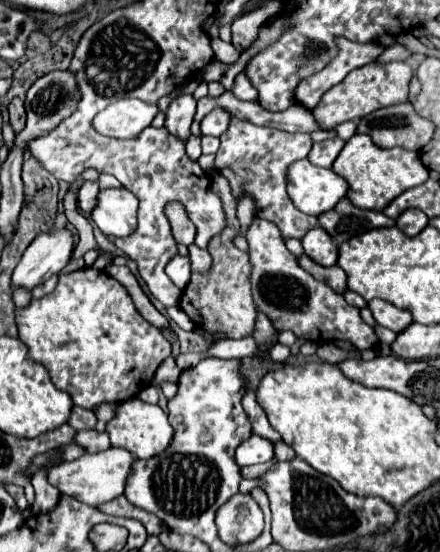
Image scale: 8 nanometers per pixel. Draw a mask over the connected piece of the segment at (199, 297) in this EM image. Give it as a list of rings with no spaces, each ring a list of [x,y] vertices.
[[[214,174],[212,190],[222,200],[222,208],[224,208],[224,214],[226,214],[226,228],[218,236],[214,236],[212,242],[210,242],[210,254],[214,258],[212,270],[208,274],[192,274],[188,286],[186,286],[184,294],[182,294],[180,308],[206,334],[210,334],[210,336],[224,334],[224,338],[228,338],[228,340],[240,340],[240,338],[246,338],[246,336],[254,334],[256,316],[258,316],[256,306],[252,302],[250,286],[248,286],[250,262],[248,262],[248,254],[238,250],[232,244],[232,238],[238,234],[240,222],[236,218],[236,202],[232,198],[228,180],[222,174]]]

